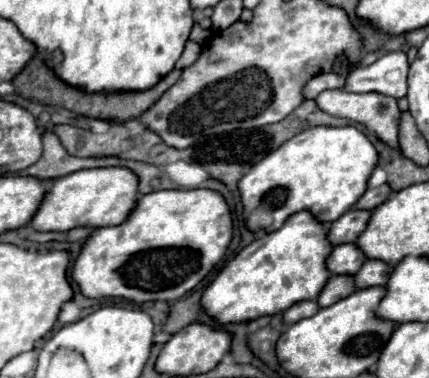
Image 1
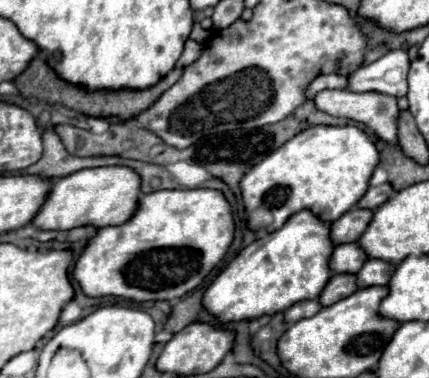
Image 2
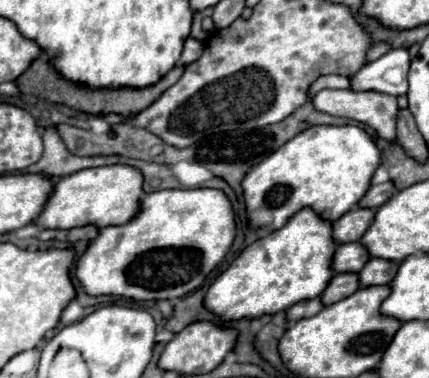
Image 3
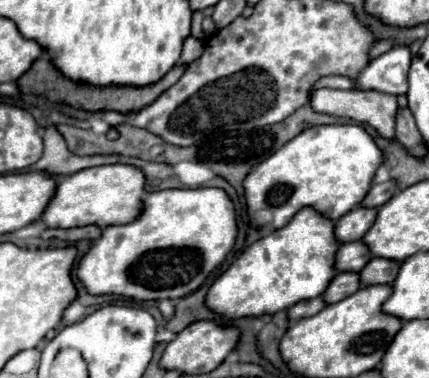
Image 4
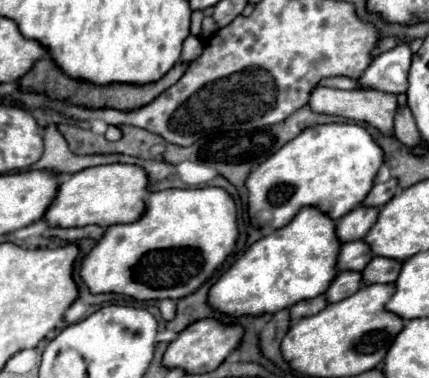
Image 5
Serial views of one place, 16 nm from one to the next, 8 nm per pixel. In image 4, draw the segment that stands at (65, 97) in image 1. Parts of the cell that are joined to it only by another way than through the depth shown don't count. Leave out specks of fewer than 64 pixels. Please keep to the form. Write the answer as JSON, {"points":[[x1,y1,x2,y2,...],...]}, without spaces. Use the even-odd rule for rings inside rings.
{"points":[[44,54,42,58,38,58,32,68,16,82,20,92,24,94,36,94,36,96,44,96,50,102,64,102,70,104,74,108,84,108,84,110,118,110,118,112,134,112,140,110,148,104,152,104,152,100,156,100,164,90,168,90,172,84,176,84,180,80,180,76,184,74,186,64,176,64,162,80,148,84,148,86,90,86,86,82,74,82,70,78,66,78,54,64,52,60]]}

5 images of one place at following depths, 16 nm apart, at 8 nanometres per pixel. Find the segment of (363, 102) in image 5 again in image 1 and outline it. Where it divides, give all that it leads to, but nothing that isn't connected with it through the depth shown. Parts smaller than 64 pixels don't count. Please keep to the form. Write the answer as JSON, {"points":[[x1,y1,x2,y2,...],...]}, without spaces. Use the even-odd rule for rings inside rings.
{"points":[[324,90,316,96,316,106,332,116,348,118,352,122,360,122,366,128,370,128,382,142,388,146,396,148,398,146,398,120,400,120,400,110,396,106,396,98,384,96,378,92,366,92,366,94,354,94,354,92,344,92,344,90]]}

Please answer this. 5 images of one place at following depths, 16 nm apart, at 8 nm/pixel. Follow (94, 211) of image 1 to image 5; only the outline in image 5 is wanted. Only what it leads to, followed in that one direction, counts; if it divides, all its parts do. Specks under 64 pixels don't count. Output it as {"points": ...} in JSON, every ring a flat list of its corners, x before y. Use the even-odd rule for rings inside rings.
{"points":[[106,164,96,168,80,170,66,176,60,182,56,200,44,214,44,220,52,226,72,228,72,226,114,226,138,220,144,214,144,200,148,196,148,174,136,164]]}

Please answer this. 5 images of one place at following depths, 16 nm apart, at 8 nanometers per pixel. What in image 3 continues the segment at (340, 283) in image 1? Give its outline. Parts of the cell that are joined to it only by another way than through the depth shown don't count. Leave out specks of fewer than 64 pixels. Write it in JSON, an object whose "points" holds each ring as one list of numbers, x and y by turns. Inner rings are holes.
{"points":[[342,272,342,274,336,274,328,288,324,290,322,294,322,302,328,306,328,304,334,304,338,300,344,300,348,298,350,294,354,294,356,290,360,288,360,284,356,284,356,274,354,272]]}

